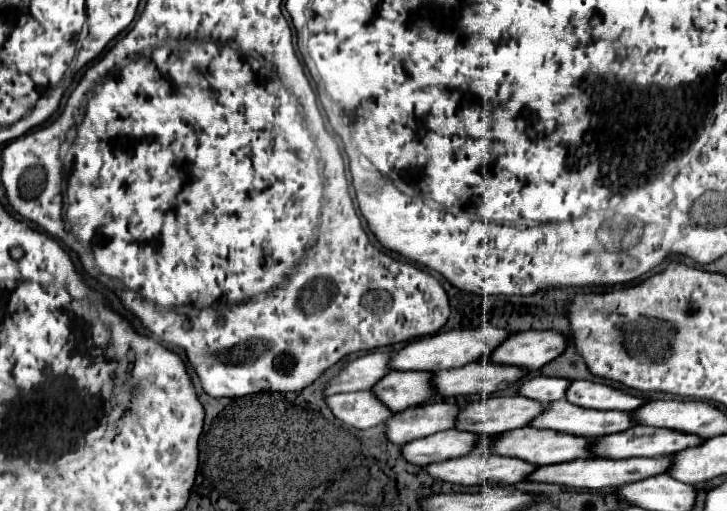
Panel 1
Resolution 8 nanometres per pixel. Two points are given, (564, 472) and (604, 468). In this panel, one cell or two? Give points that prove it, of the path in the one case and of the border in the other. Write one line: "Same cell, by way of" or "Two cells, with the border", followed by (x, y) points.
Same cell, by way of (584, 474)

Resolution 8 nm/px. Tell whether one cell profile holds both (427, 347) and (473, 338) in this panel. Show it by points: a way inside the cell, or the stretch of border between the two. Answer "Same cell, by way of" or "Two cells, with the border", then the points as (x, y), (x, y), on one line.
Same cell, by way of (450, 347)

